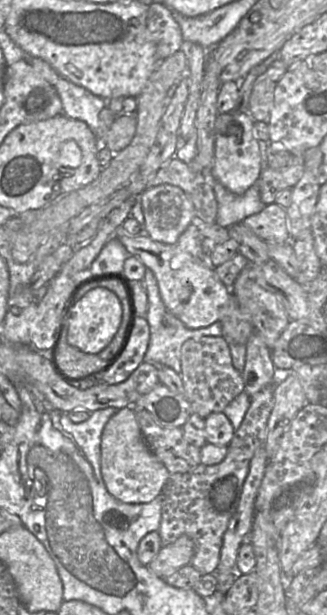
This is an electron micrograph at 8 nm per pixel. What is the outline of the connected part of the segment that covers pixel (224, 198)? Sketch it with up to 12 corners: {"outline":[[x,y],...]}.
{"outline":[[215,180],[215,223],[229,229],[264,208],[258,182],[234,194]]}

